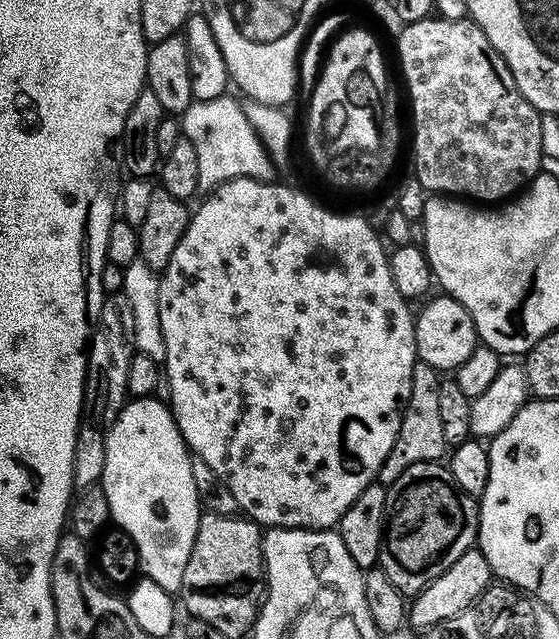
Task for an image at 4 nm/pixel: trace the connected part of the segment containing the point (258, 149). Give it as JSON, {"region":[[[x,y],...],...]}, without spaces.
{"region":[[[225,94],[213,101],[196,99],[181,116],[185,137],[193,145],[193,149],[197,149],[197,177],[200,192],[203,193],[214,191],[230,179],[271,181],[276,178],[277,168],[243,112],[242,102],[231,98],[230,94]]]}

